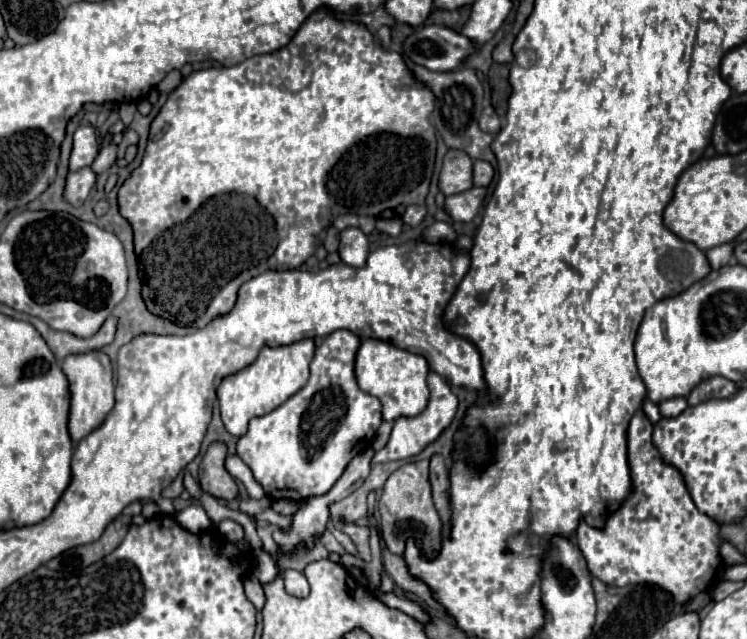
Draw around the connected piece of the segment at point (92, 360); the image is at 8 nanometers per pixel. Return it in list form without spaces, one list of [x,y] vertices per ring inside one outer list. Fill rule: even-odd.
[[[93,350],[93,352],[83,352],[83,354],[73,354],[67,356],[61,362],[61,368],[69,380],[69,390],[71,390],[71,412],[69,412],[69,434],[73,442],[79,442],[85,438],[91,430],[95,430],[109,410],[115,406],[113,398],[113,366],[111,360],[105,352]]]

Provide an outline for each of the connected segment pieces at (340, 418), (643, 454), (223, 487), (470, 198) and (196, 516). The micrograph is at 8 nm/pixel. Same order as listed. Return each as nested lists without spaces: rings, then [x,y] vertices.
[[[335,330],[325,336],[323,344],[315,350],[311,360],[311,378],[309,382],[293,394],[287,402],[277,406],[273,412],[253,418],[249,422],[249,430],[237,442],[239,458],[253,470],[255,480],[265,488],[271,500],[287,498],[287,500],[307,500],[311,496],[321,496],[331,490],[331,486],[339,480],[345,466],[351,462],[359,446],[367,440],[373,440],[381,420],[381,402],[365,394],[355,380],[353,364],[355,354],[361,344],[361,338],[349,330]]]
[[[637,410],[629,420],[629,428],[627,428],[627,460],[631,470],[631,494],[627,496],[627,500],[621,502],[617,510],[613,510],[607,516],[603,528],[593,528],[587,526],[583,520],[579,520],[575,538],[587,560],[591,574],[603,580],[605,584],[609,586],[657,584],[663,590],[671,592],[675,602],[685,602],[687,598],[697,596],[701,590],[709,588],[715,578],[719,566],[719,524],[697,510],[697,506],[693,504],[685,488],[681,474],[673,466],[667,466],[659,454],[655,454],[657,448],[651,442],[651,434],[653,434],[653,424],[647,420],[647,416],[641,410]]]
[[[213,442],[201,460],[199,484],[207,494],[215,498],[221,496],[227,500],[237,496],[237,484],[225,470],[225,458],[227,458],[227,446],[223,442]]]
[[[471,188],[461,194],[453,194],[445,200],[445,210],[451,214],[455,222],[471,222],[487,196],[487,188]]]
[[[191,504],[191,506],[187,506],[185,510],[177,512],[177,514],[175,514],[175,520],[177,520],[185,530],[195,532],[195,534],[205,532],[205,530],[209,528],[209,524],[211,524],[211,520],[209,520],[209,516],[205,514],[205,510],[203,510],[201,506],[197,506],[197,504]]]

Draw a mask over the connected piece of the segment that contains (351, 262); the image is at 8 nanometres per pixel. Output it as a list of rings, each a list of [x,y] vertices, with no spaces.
[[[347,228],[341,232],[341,246],[339,246],[341,262],[345,262],[347,266],[361,268],[365,266],[367,254],[369,254],[369,242],[359,228]]]

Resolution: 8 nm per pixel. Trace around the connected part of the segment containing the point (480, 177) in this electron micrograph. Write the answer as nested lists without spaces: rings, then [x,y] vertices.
[[[475,160],[473,162],[473,182],[475,186],[489,186],[493,180],[493,166],[485,160]]]

